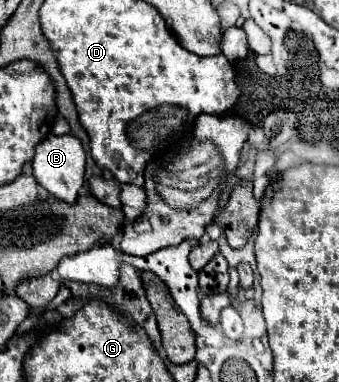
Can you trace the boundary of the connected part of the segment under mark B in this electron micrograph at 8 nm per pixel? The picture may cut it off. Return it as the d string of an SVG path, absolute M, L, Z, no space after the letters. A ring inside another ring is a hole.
M50 134L48 138L44 138L36 146L32 170L34 170L34 178L40 186L44 186L58 200L72 204L78 196L78 190L84 184L84 164L86 164L86 154L84 154L84 148L76 136L72 136L72 134L54 136L54 134Z

